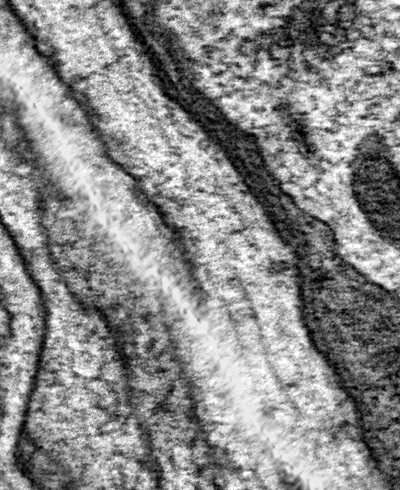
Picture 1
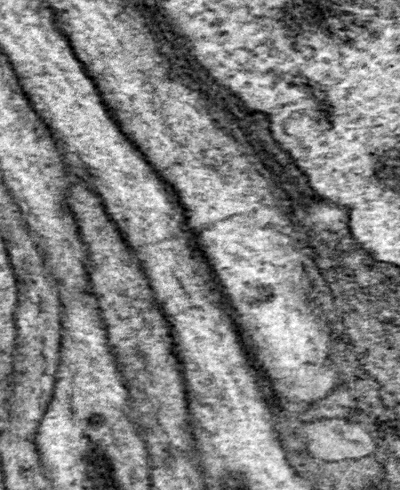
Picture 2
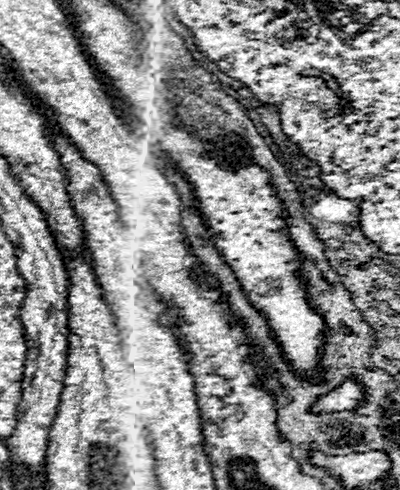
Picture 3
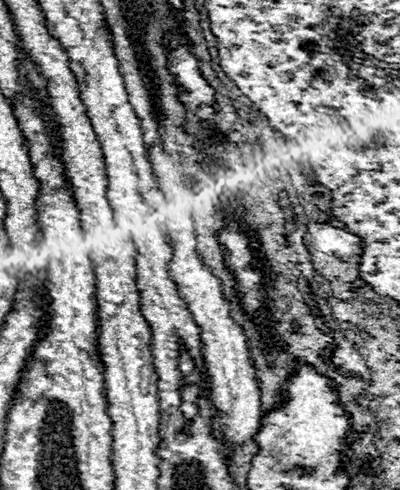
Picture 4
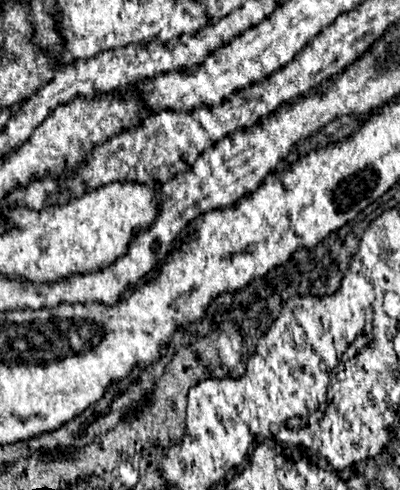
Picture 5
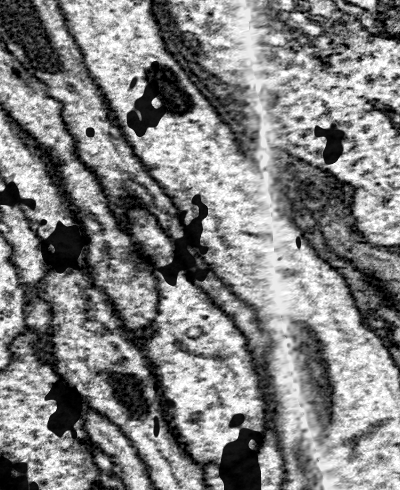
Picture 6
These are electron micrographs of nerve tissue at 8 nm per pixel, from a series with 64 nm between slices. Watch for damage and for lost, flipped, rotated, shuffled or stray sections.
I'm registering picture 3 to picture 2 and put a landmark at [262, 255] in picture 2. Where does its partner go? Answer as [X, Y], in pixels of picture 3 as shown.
[272, 247]

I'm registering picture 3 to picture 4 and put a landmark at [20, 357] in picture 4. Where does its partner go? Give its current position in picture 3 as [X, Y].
[50, 406]

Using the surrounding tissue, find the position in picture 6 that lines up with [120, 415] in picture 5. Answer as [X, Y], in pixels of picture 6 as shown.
[385, 312]

